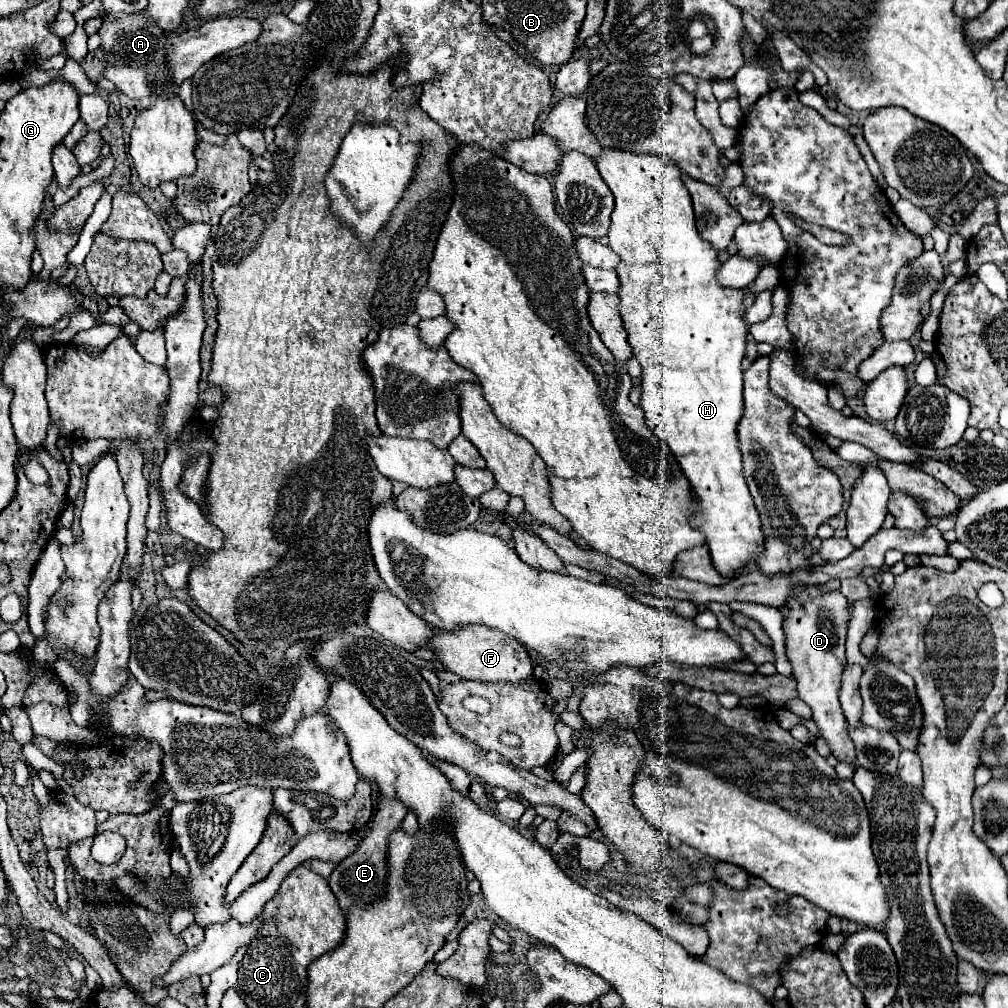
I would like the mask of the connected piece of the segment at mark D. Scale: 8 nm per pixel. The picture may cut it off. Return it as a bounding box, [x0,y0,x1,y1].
[782,586,854,762]

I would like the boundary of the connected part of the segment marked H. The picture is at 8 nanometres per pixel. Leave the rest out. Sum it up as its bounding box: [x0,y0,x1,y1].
[596,150,764,576]

